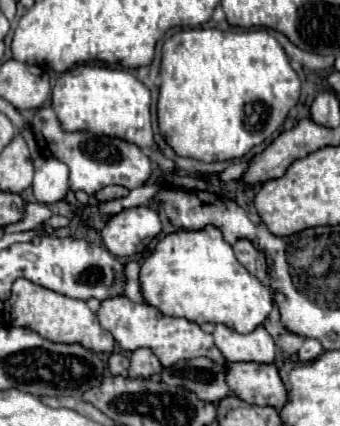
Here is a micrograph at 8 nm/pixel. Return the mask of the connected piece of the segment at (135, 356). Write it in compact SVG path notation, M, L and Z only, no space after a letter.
M140 348L136 352L132 352L130 356L130 368L128 368L128 378L154 378L162 372L160 360L148 350L148 348Z

